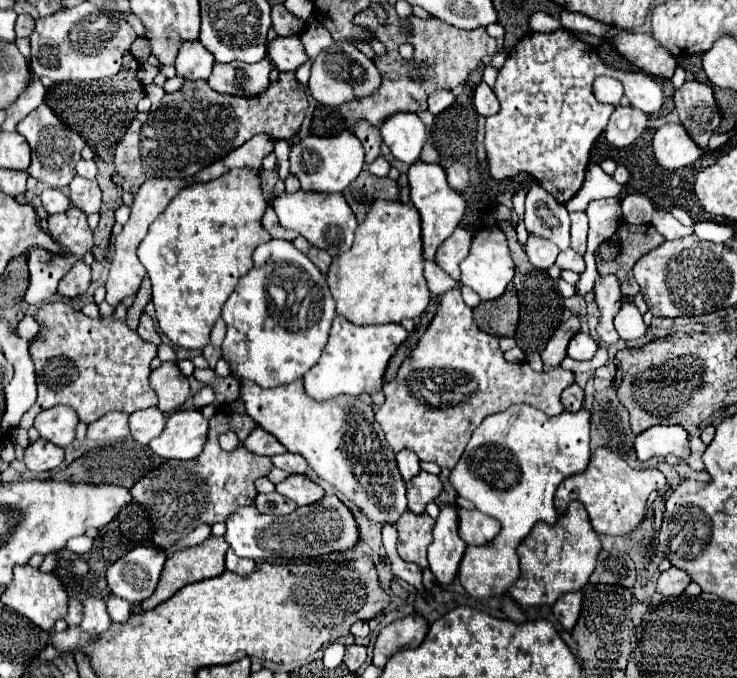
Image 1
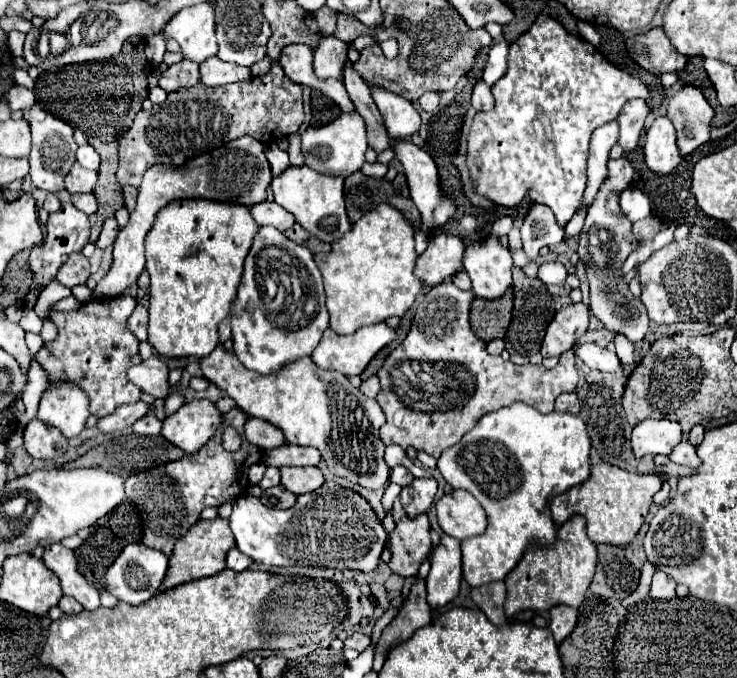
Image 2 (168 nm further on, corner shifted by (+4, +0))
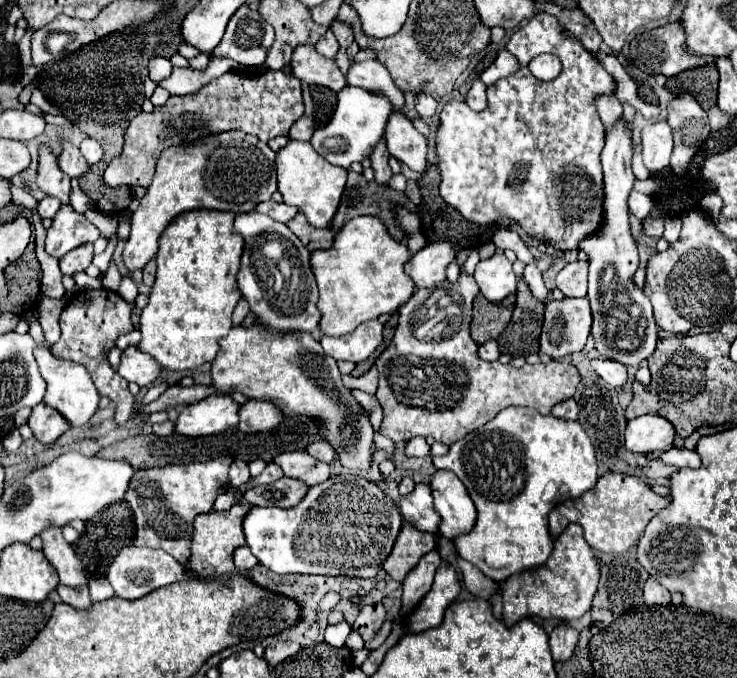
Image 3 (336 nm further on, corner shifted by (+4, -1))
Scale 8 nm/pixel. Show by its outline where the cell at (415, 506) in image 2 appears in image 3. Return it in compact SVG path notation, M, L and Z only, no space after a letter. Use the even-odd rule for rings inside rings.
M416 484L414 492L402 496L400 512L406 522L410 522L420 532L436 534L440 526L440 514L432 506L432 492L428 484Z

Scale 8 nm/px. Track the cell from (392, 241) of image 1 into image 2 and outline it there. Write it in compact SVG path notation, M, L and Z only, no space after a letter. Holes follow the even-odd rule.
M378 205L376 209L360 217L340 241L332 243L330 253L314 255L314 261L324 277L326 307L330 311L330 327L340 335L350 335L364 325L382 323L388 317L402 317L414 305L416 297L424 287L424 283L414 275L416 257L418 255L414 251L414 227L396 207Z

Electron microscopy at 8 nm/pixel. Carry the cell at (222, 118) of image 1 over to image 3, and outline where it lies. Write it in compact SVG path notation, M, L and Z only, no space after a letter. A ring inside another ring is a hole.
M290 68L268 70L264 74L248 72L226 72L214 78L202 90L190 96L172 96L164 106L154 112L138 114L128 130L124 150L104 170L104 184L116 186L148 186L156 170L160 152L168 146L182 146L192 142L196 136L216 134L224 130L242 130L268 142L276 136L288 136L290 126L304 114L300 80L292 76Z

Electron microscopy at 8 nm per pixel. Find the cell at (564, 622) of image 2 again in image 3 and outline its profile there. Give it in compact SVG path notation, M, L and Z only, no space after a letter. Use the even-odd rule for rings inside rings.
M558 626L550 634L550 652L556 662L564 662L572 658L572 652L578 642L578 630L570 626Z

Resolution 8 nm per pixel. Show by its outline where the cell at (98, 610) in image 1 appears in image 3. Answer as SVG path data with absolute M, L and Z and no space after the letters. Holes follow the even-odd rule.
M50 526L40 536L42 536L42 542L44 542L42 550L44 550L46 558L52 562L52 566L58 570L60 584L72 586L72 588L88 584L88 576L84 572L84 566L76 558L72 546L64 540L62 530L56 528L56 526Z

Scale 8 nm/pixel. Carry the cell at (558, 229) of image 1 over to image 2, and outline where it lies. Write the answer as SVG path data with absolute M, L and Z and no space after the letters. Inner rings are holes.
M530 205L520 233L528 259L534 259L542 247L556 249L564 241L564 227L556 225L556 217L546 205Z

